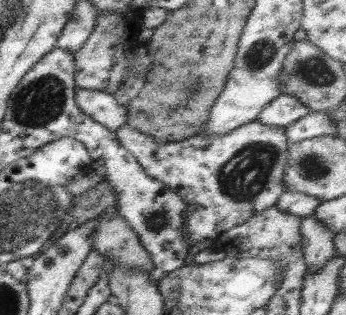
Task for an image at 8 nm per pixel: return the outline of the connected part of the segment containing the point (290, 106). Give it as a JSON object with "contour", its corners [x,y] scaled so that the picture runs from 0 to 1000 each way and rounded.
{"contour":[[[815,302],[803,305],[789,324],[780,324],[775,337],[763,337],[763,349],[751,352],[737,384],[772,394],[775,400],[829,403],[899,356],[902,346],[873,333],[855,308]]]}

